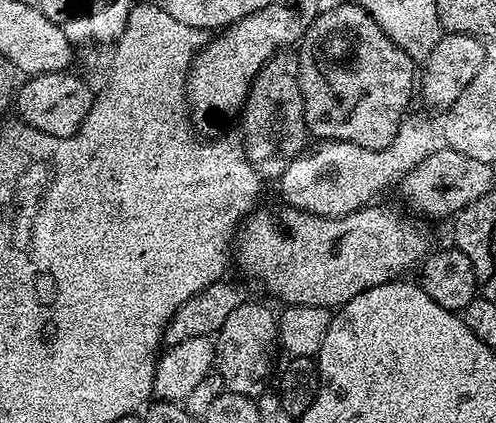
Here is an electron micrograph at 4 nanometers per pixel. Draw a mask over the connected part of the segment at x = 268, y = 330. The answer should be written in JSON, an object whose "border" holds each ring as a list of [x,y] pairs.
{"border":[[[247,301],[242,307],[234,309],[214,339],[214,371],[222,377],[227,392],[246,395],[253,399],[258,397],[272,369],[279,333],[278,319],[266,306]]]}

